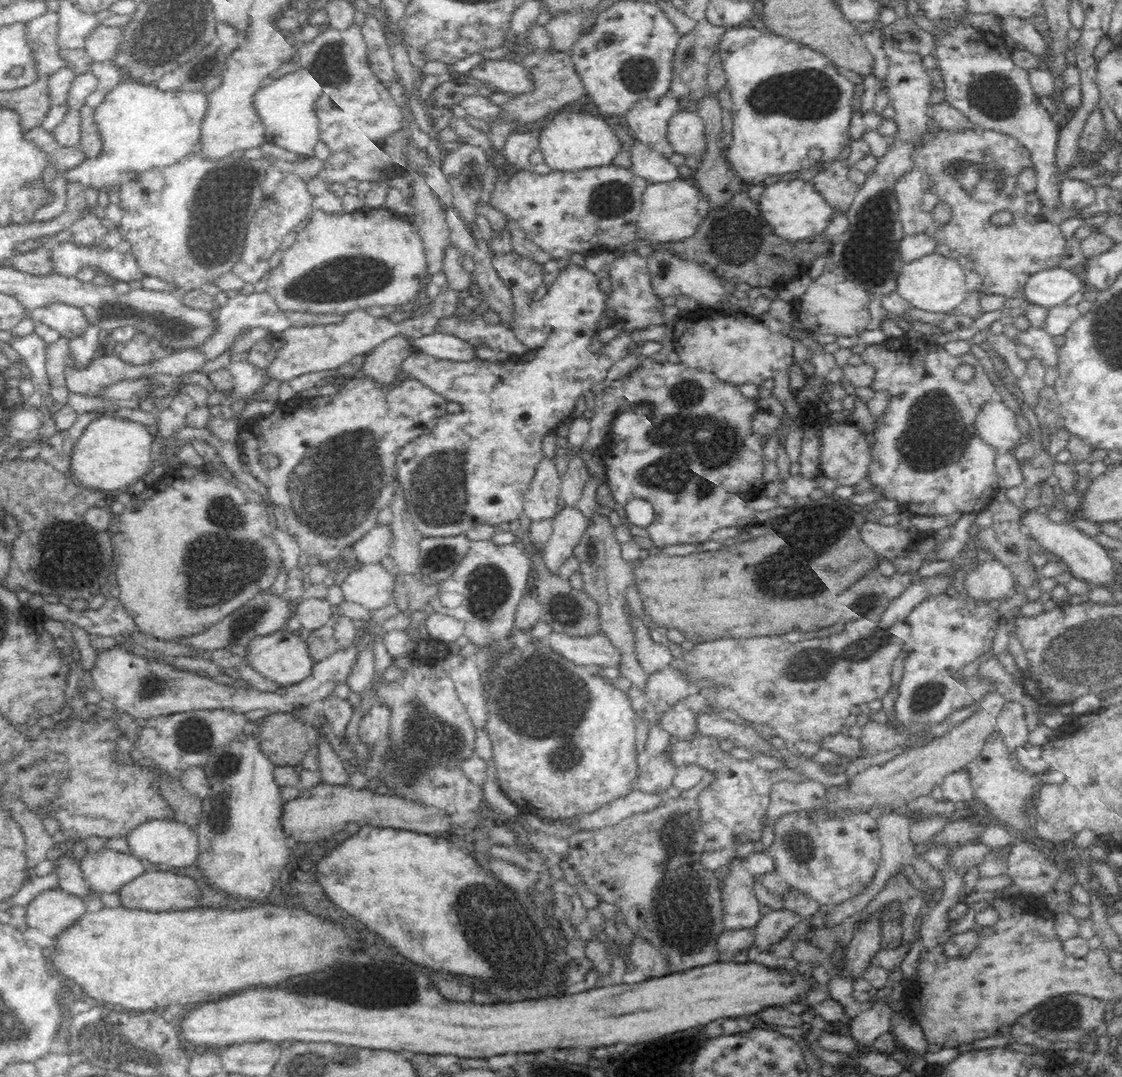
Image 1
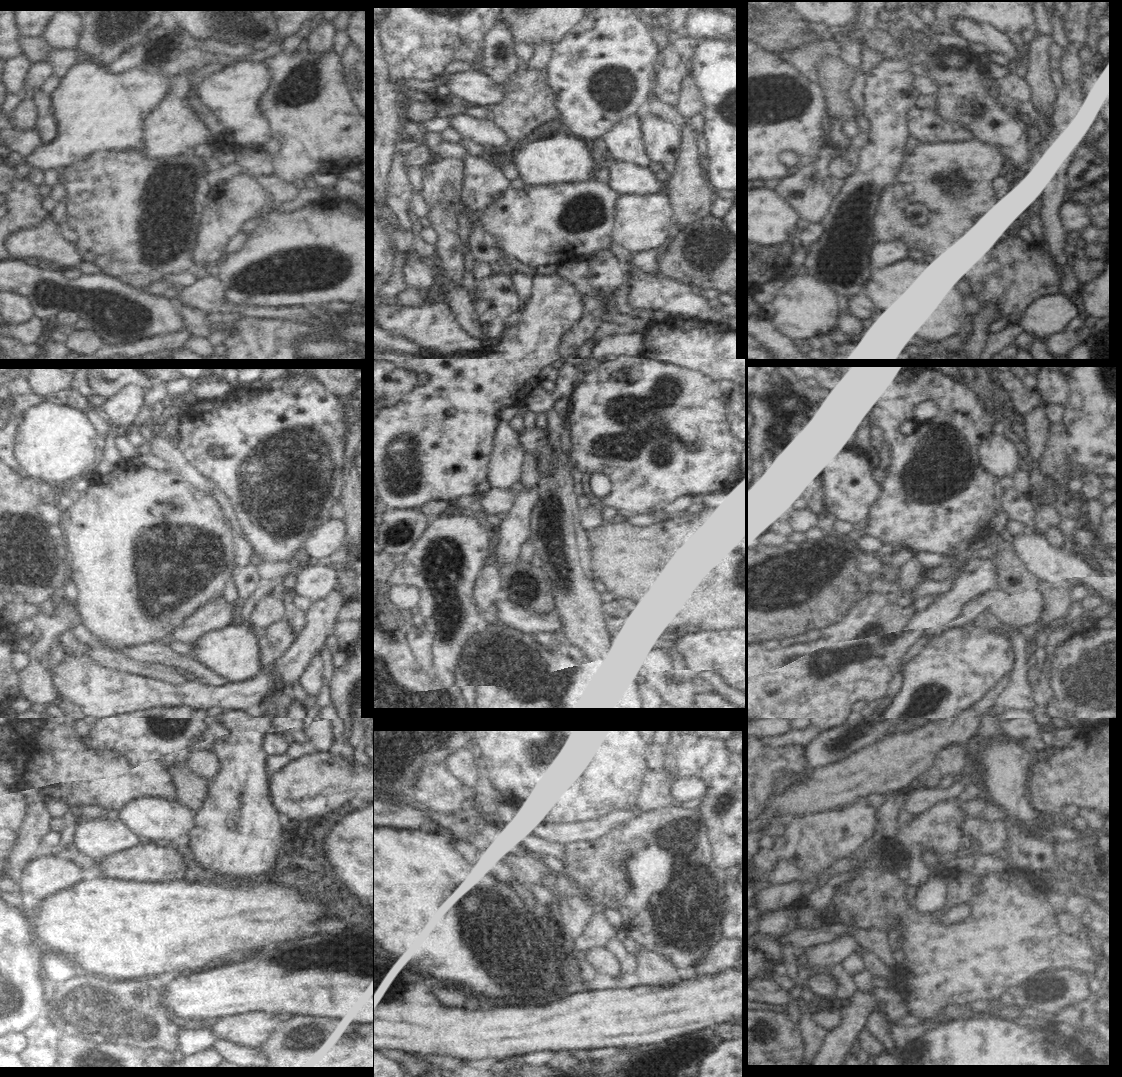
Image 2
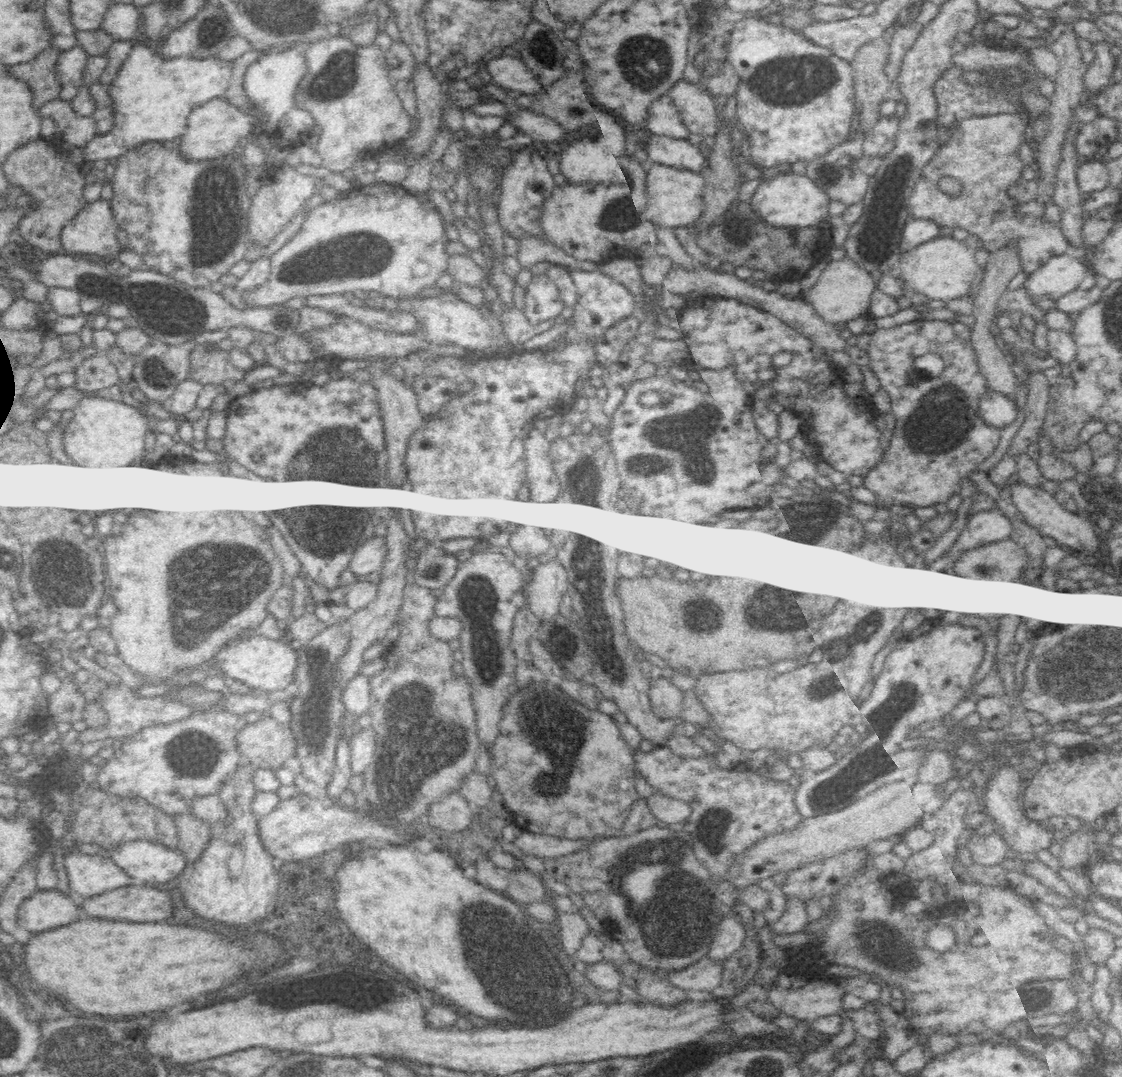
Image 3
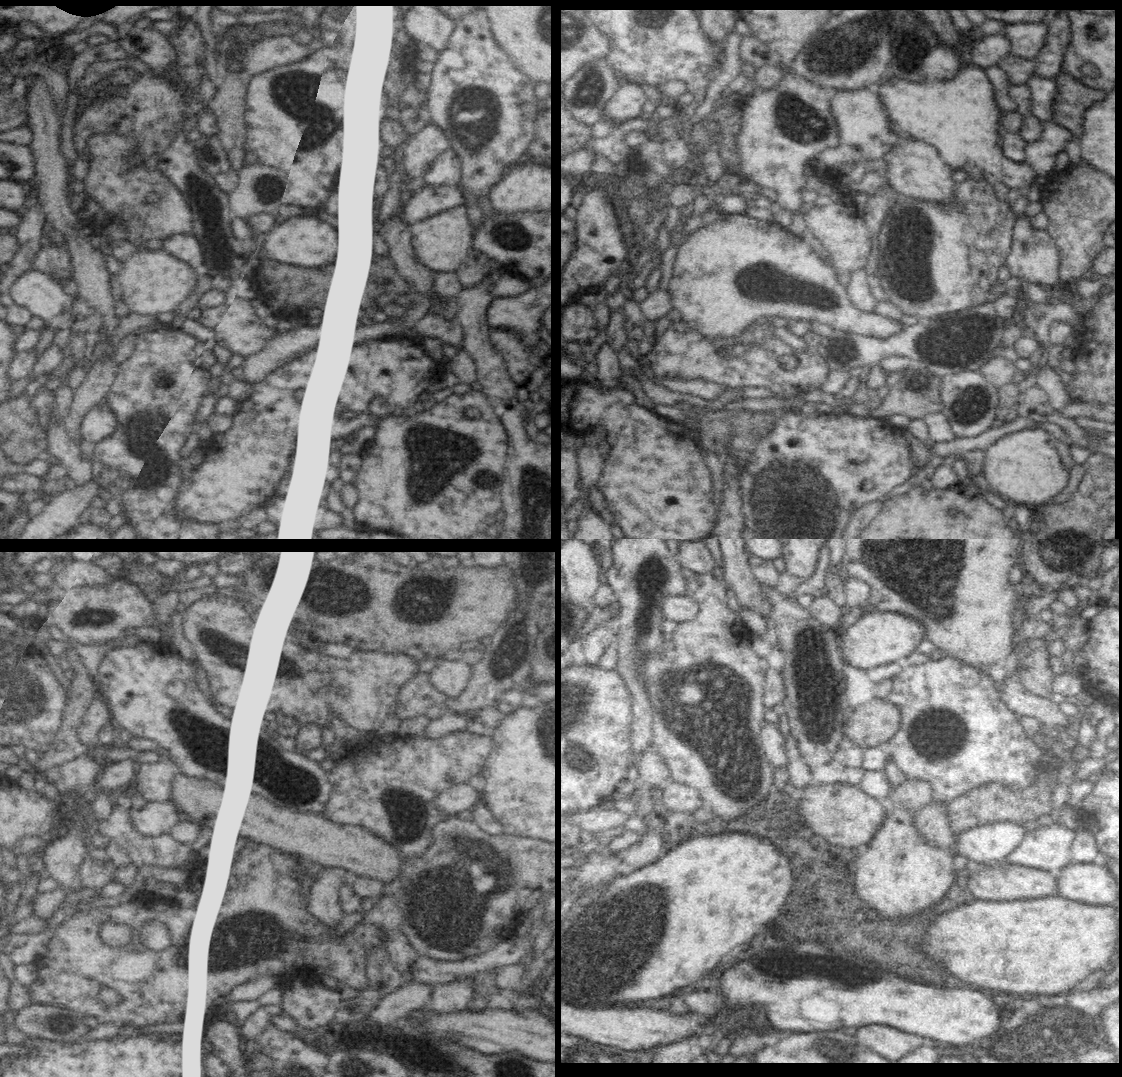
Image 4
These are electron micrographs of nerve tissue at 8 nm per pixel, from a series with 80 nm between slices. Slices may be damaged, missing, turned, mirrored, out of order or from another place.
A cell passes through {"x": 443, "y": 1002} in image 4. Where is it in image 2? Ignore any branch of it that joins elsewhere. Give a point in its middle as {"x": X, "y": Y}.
{"x": 652, "y": 969}

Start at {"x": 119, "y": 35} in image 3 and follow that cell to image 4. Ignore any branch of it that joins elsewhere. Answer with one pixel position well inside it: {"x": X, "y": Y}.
{"x": 986, "y": 53}

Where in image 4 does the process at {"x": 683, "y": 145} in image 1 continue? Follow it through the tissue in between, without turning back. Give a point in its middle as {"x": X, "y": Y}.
{"x": 427, "y": 144}

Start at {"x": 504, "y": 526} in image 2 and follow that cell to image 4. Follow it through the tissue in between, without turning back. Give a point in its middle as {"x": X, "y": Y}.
{"x": 574, "y": 559}

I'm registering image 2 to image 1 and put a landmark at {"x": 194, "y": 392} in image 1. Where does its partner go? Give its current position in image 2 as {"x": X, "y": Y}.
{"x": 138, "y": 380}

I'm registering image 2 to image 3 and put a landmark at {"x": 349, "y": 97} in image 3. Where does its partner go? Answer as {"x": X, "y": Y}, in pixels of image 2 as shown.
{"x": 306, "y": 111}

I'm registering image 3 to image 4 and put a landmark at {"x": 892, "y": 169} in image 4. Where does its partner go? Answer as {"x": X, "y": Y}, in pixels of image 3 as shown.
{"x": 232, "y": 137}

